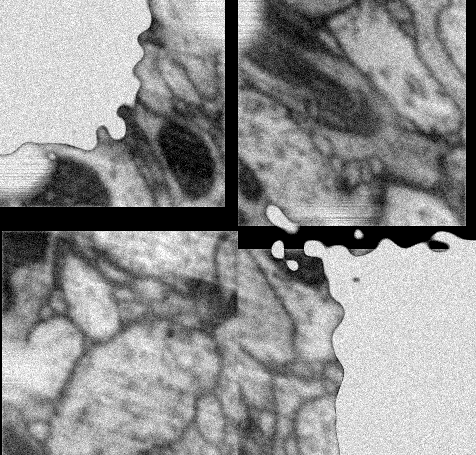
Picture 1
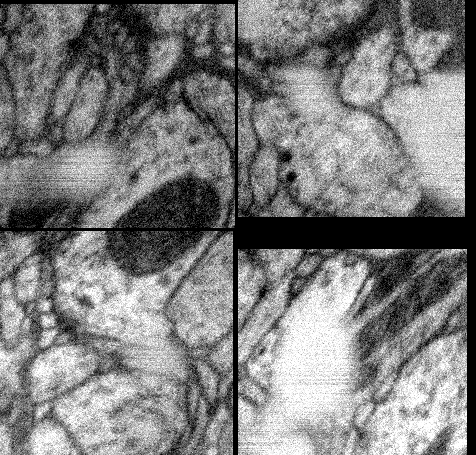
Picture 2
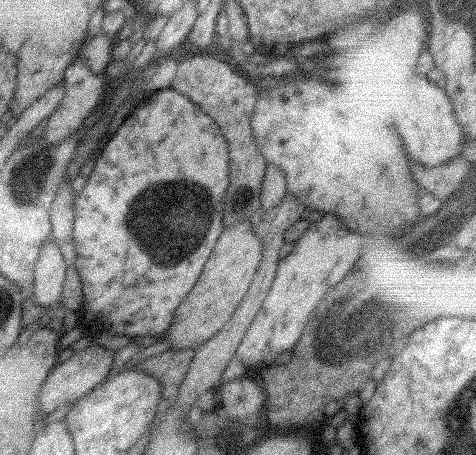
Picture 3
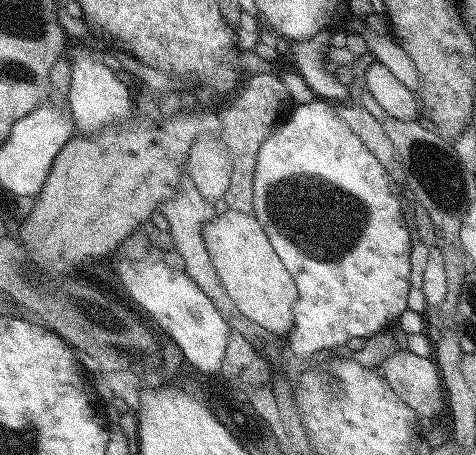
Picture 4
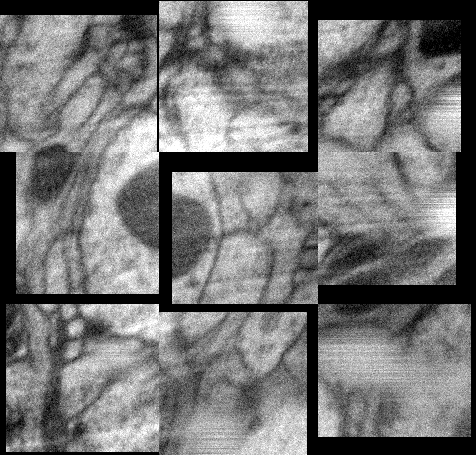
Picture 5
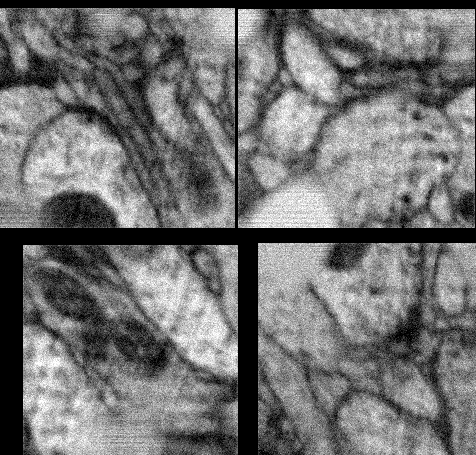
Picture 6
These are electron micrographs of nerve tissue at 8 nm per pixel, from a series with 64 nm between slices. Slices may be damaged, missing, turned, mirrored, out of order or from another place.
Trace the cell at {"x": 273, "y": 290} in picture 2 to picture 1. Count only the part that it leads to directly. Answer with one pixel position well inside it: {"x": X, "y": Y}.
{"x": 425, "y": 0}

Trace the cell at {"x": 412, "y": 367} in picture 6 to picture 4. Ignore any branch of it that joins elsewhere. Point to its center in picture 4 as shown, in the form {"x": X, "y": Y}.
{"x": 415, "y": 380}

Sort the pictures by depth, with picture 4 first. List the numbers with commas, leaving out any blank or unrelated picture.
4, 5, 2, 1, 3, 6

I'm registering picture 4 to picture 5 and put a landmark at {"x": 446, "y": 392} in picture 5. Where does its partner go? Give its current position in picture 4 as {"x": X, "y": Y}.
{"x": 45, "y": 393}

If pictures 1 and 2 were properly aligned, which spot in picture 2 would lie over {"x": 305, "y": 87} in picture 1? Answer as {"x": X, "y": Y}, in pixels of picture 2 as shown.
{"x": 391, "y": 334}

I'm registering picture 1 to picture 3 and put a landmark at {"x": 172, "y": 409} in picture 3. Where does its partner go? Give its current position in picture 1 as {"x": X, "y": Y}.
{"x": 286, "y": 439}

